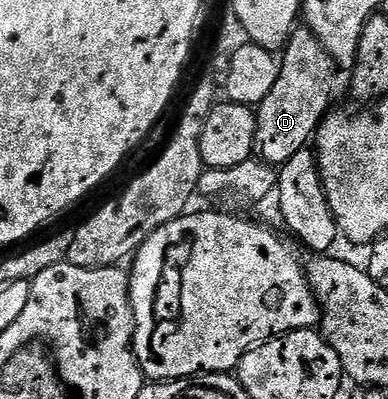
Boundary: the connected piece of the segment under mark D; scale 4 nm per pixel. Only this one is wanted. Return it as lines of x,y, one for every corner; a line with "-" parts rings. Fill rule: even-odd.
297,27
282,50
279,66
277,82
255,110
254,153
260,161
273,167
282,166
286,159
298,155
320,128
332,101
334,62
311,29

